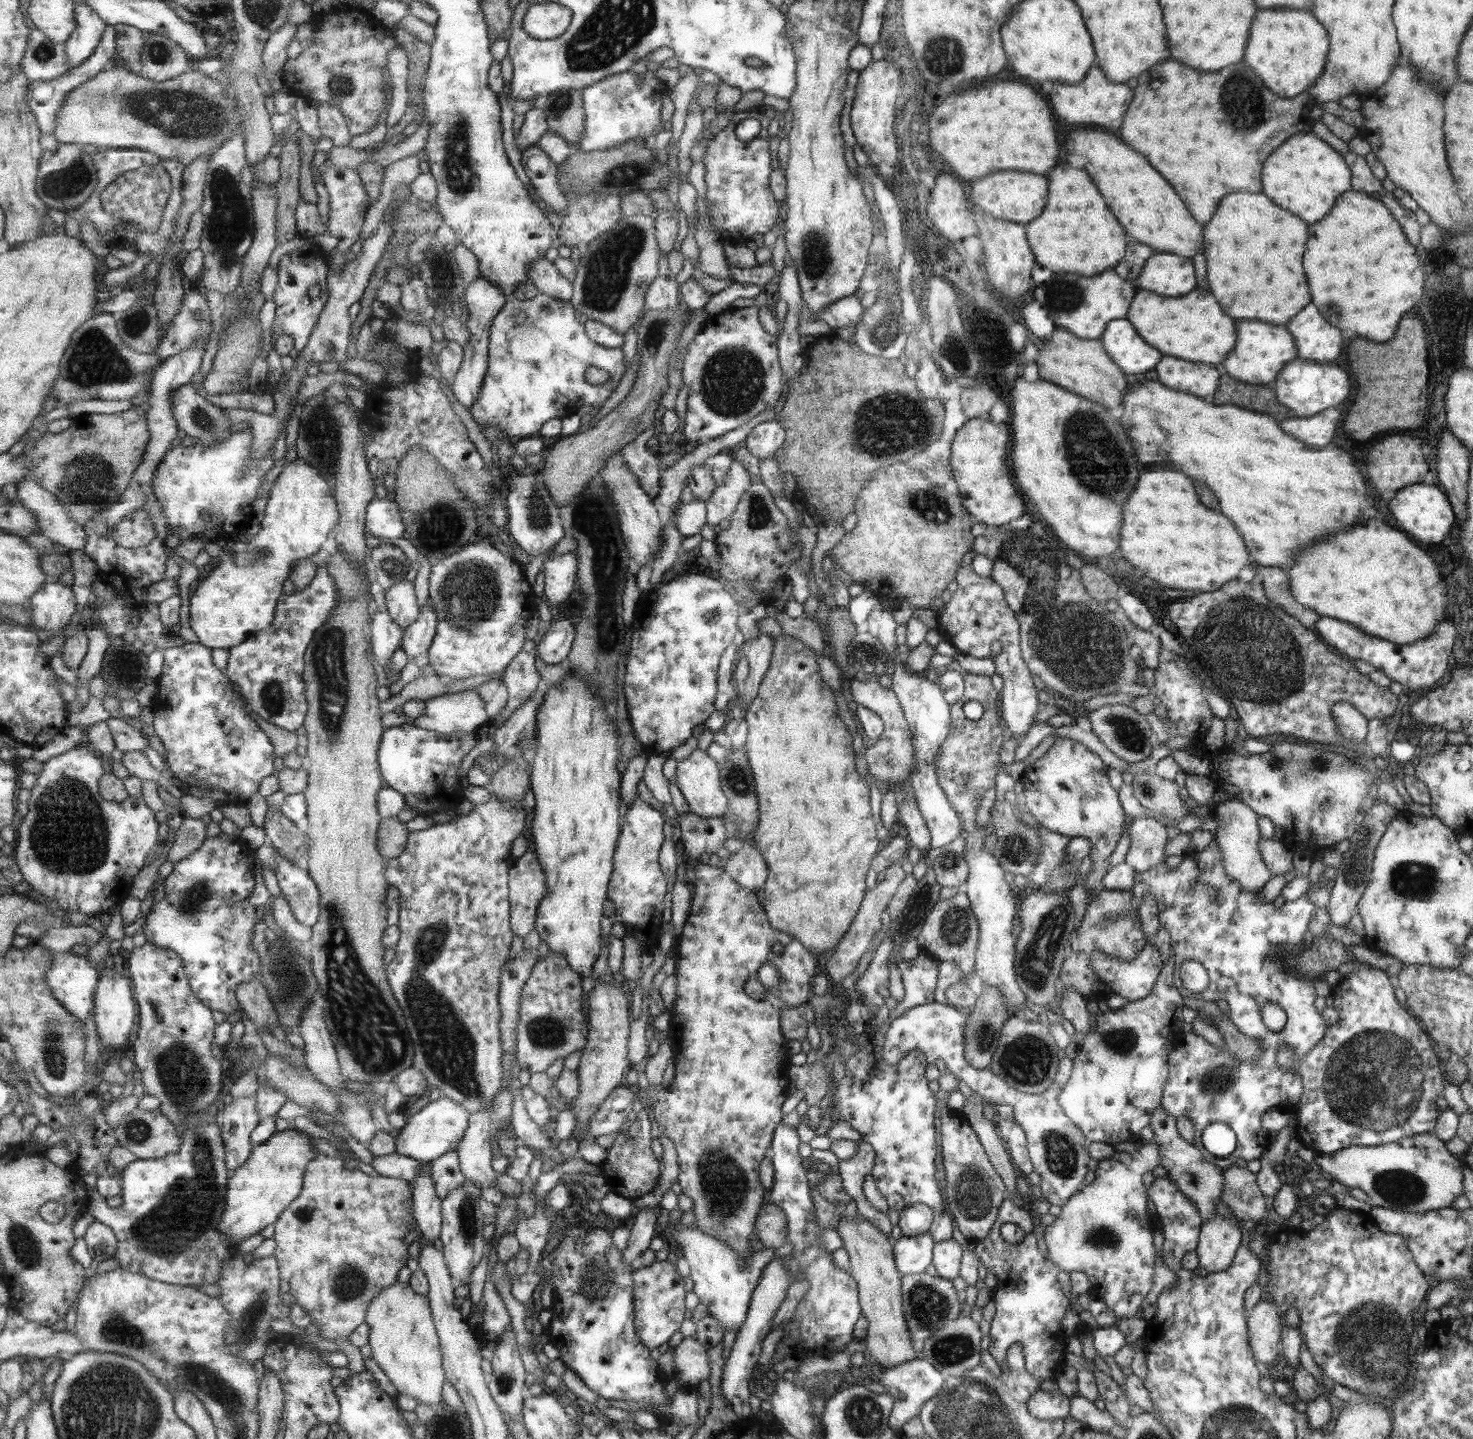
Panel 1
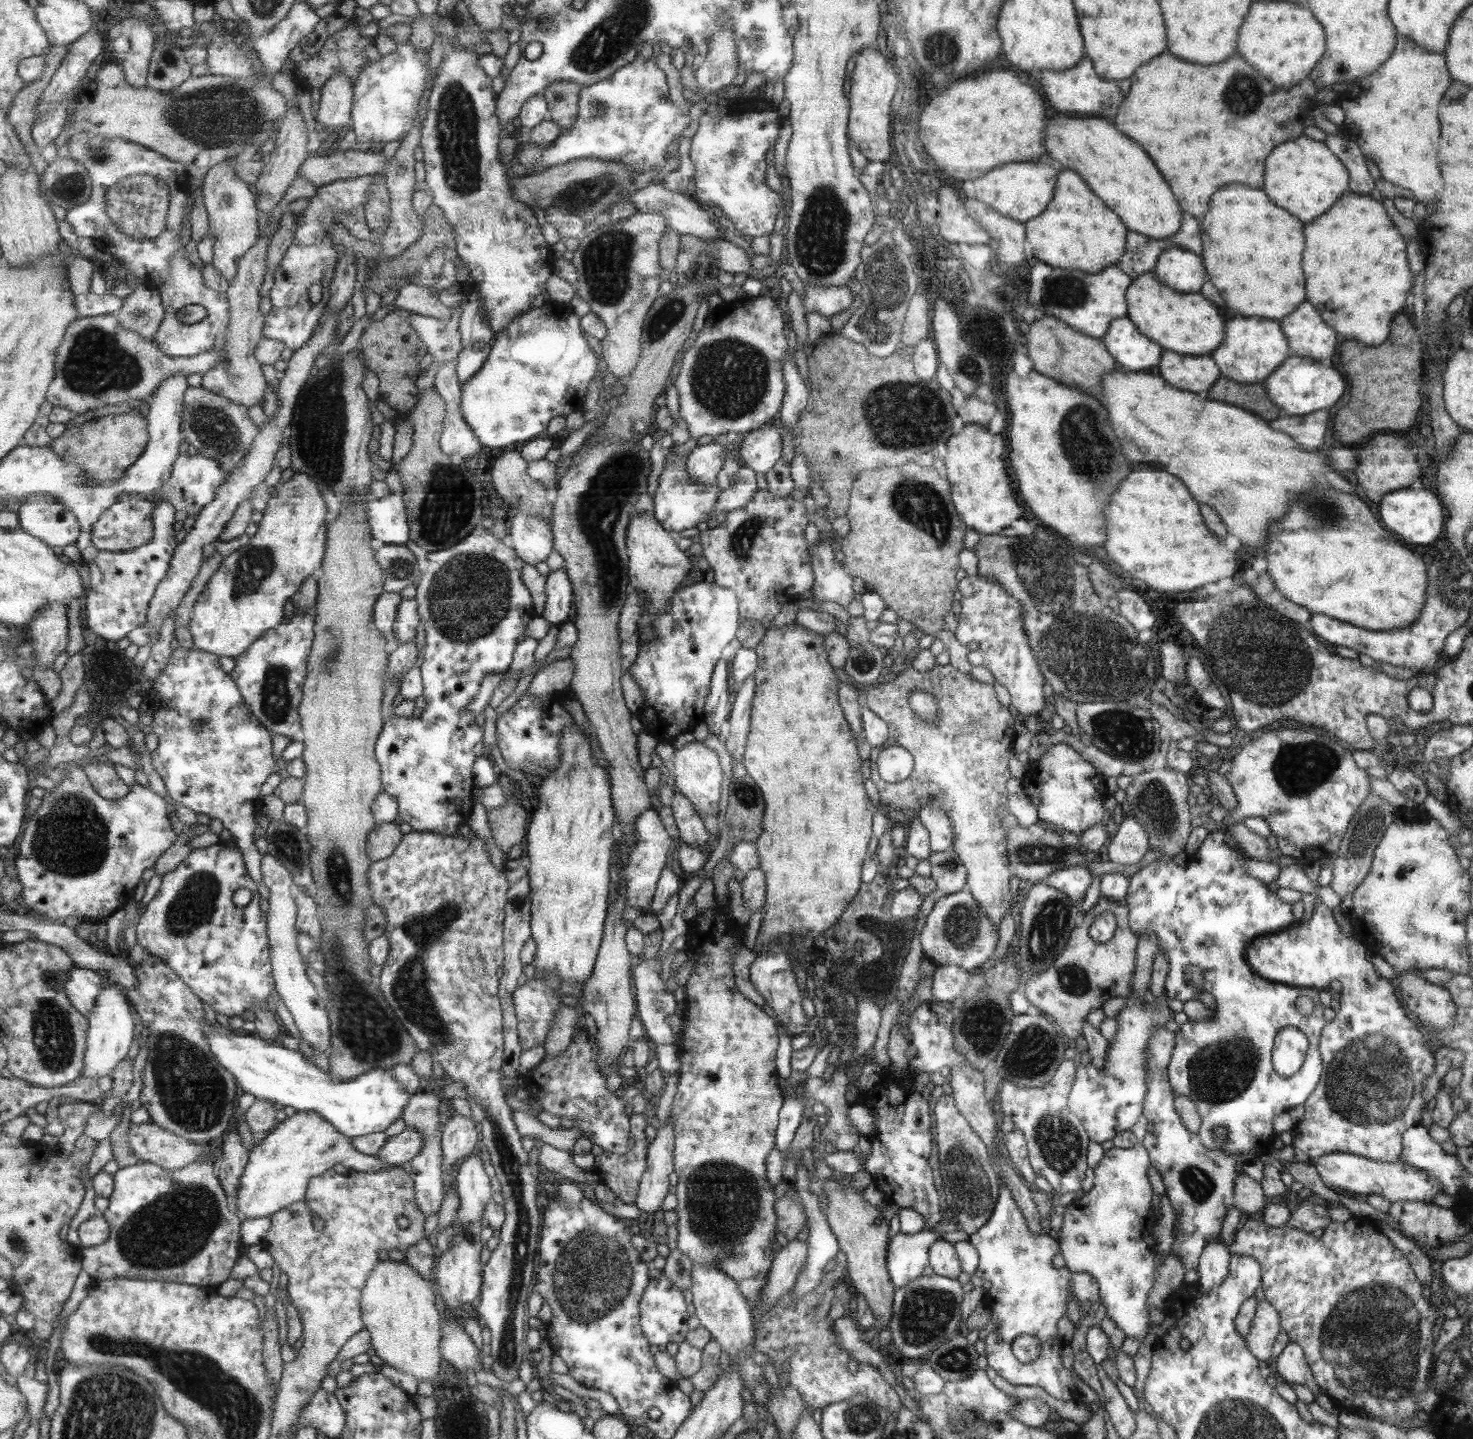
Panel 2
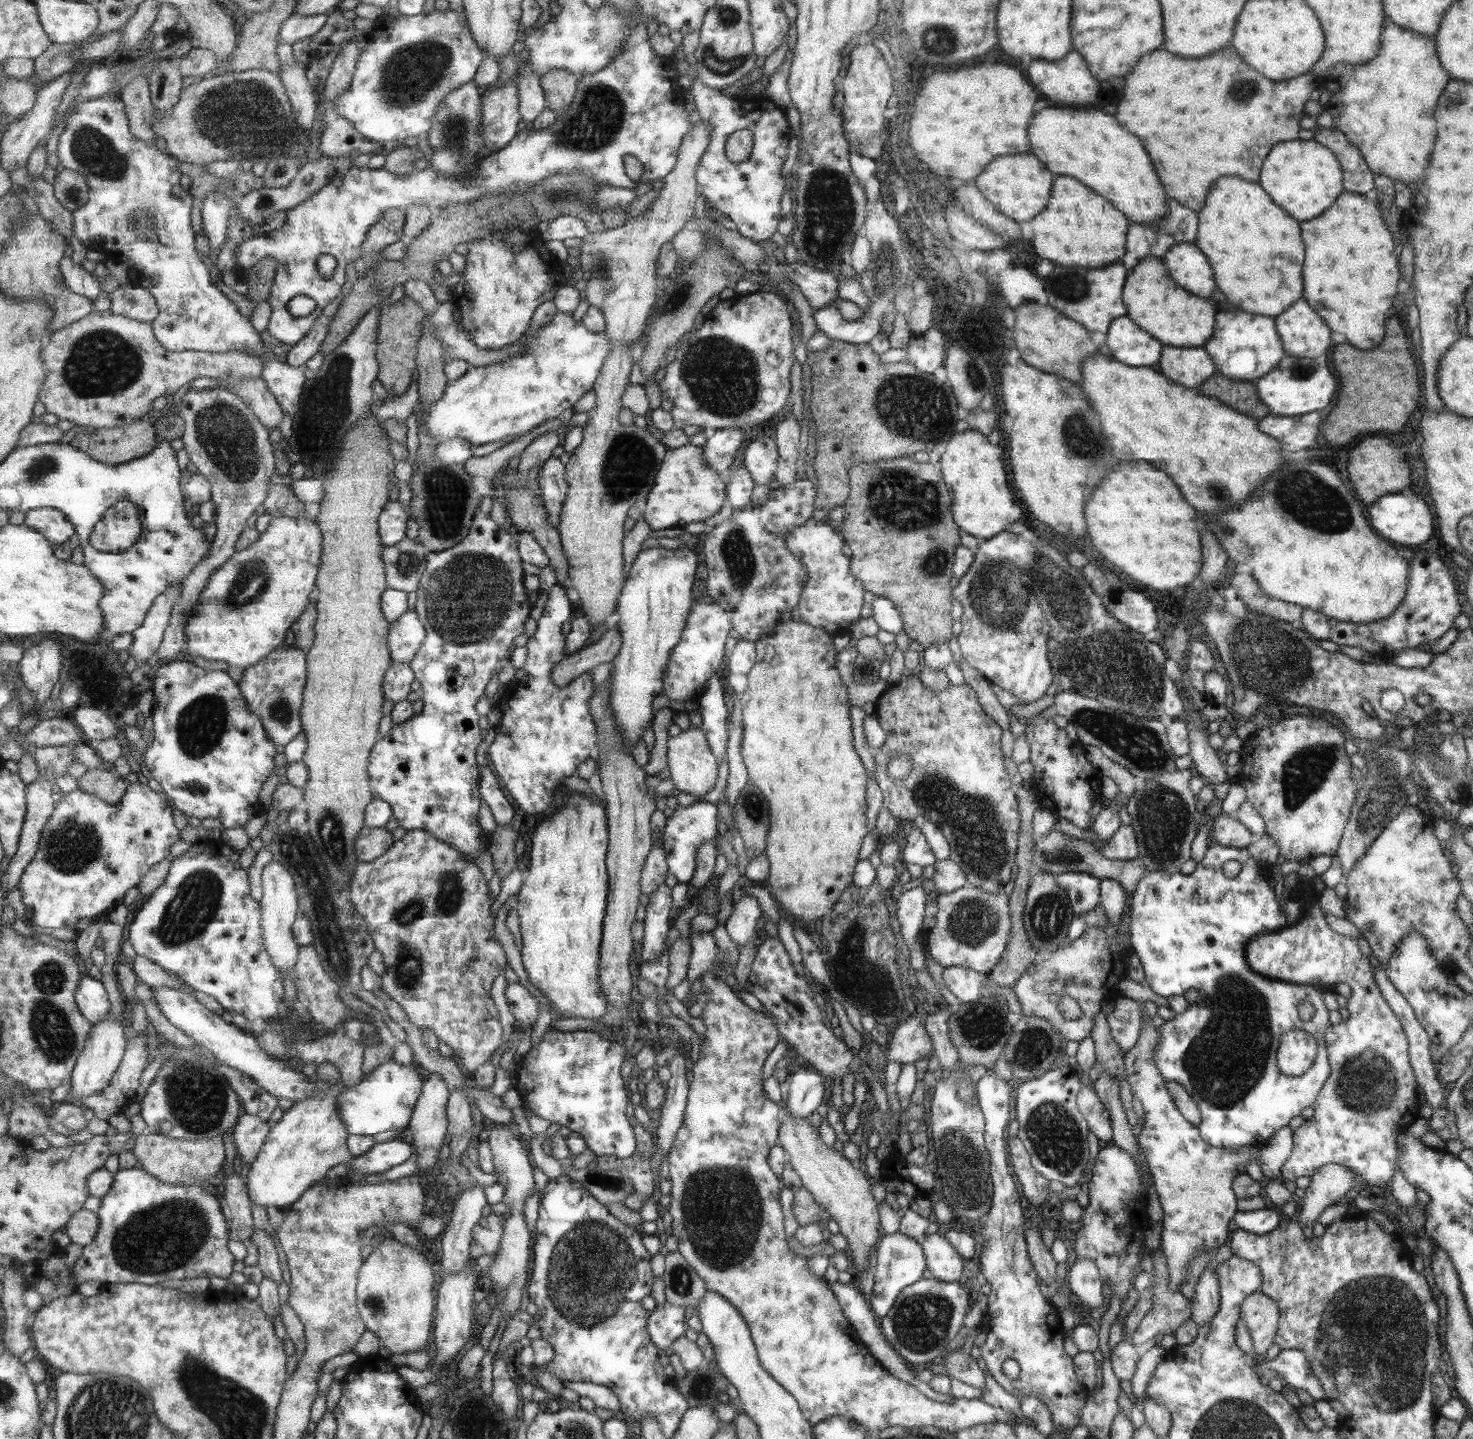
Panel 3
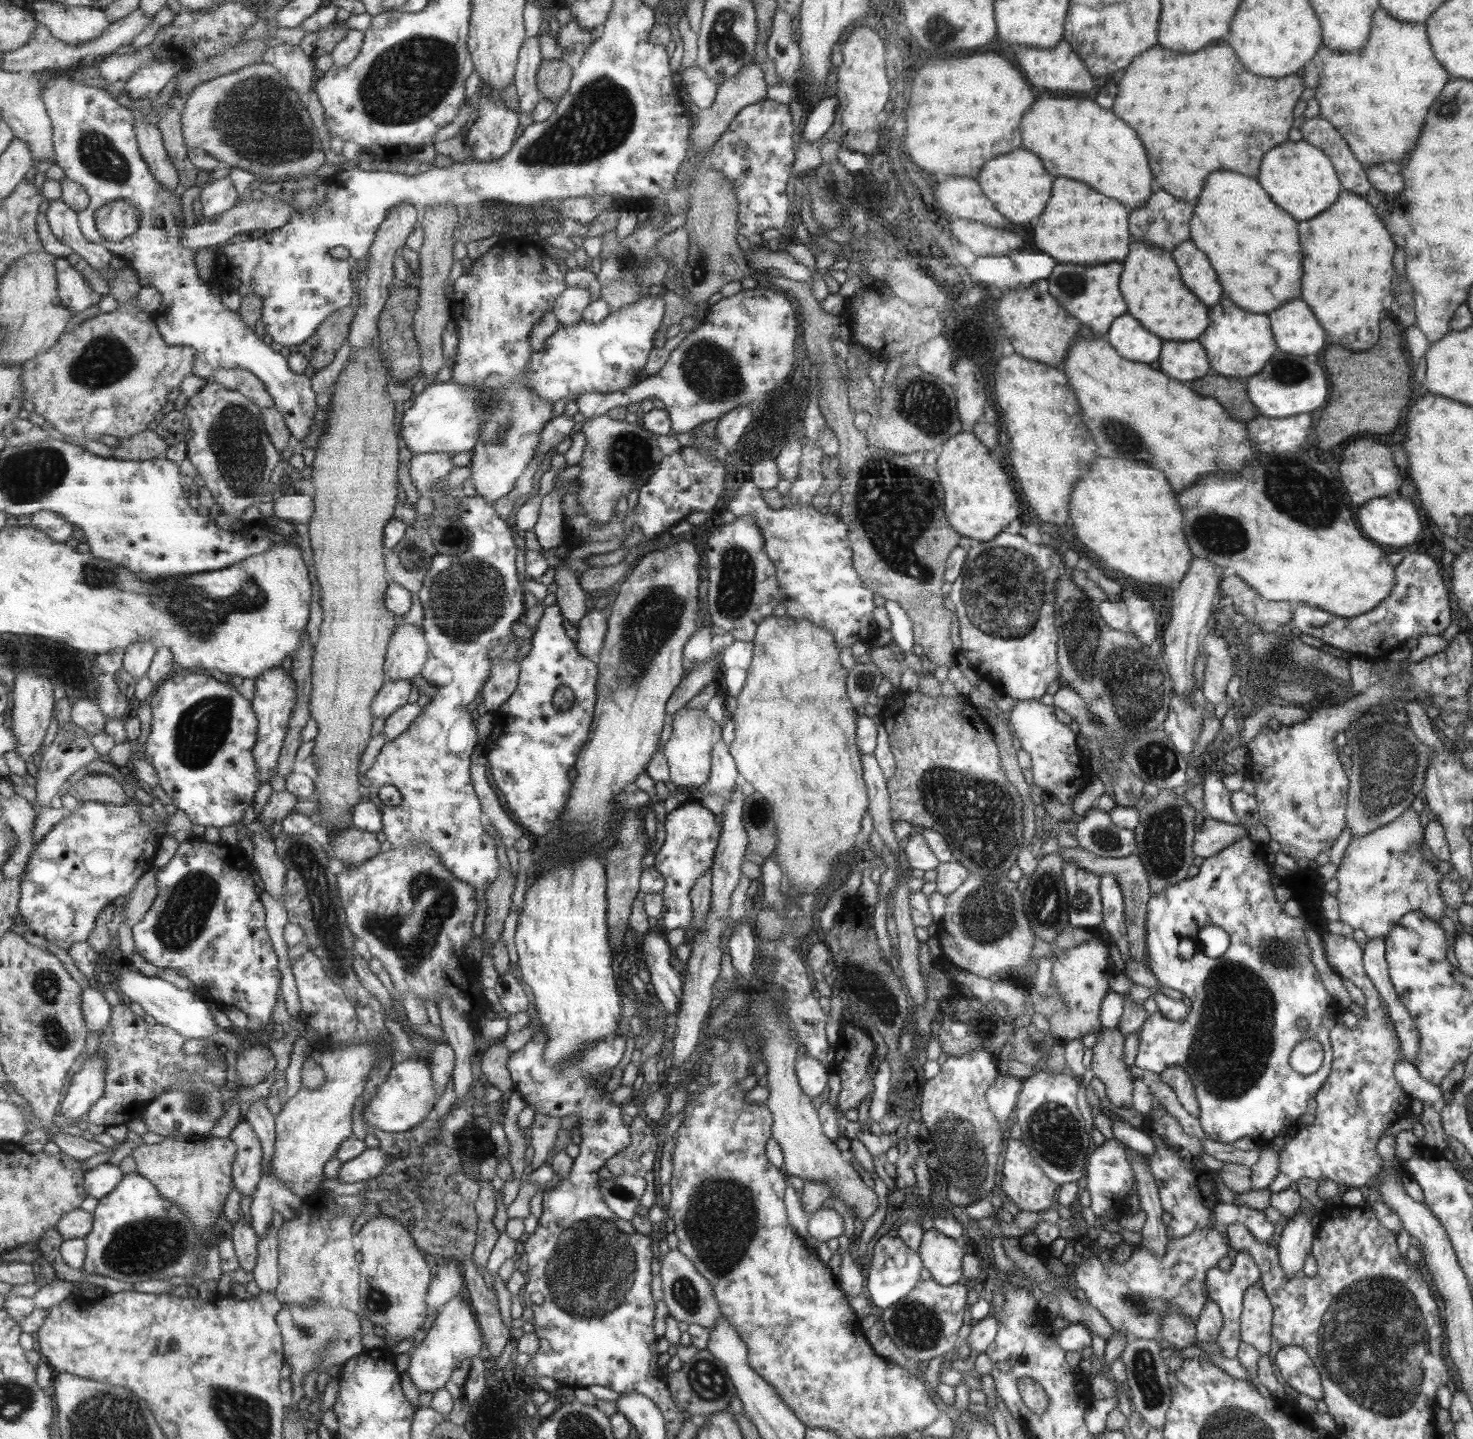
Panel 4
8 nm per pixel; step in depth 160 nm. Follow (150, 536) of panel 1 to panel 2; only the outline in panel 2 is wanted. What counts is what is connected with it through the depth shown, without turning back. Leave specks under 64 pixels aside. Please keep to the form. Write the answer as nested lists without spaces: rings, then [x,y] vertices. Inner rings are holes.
[[[186,453],[181,454],[173,468],[171,481],[163,487],[163,491],[156,498],[161,497],[161,500],[171,502],[177,511],[184,511],[187,515],[189,514],[197,519],[203,512],[203,508],[215,501],[219,488],[229,478],[230,476],[219,467],[219,462],[211,461],[200,454],[192,457]],[[123,494],[93,526],[92,541],[99,550],[125,552],[140,550],[155,534],[155,501],[141,495]]]

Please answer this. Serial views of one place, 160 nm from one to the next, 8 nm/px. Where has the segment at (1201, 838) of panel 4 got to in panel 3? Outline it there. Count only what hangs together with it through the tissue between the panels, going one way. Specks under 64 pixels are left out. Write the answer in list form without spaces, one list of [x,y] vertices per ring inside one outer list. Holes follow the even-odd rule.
[[[1225,813],[1215,817],[1210,827],[1210,840],[1219,846],[1246,848],[1253,837],[1245,826]]]

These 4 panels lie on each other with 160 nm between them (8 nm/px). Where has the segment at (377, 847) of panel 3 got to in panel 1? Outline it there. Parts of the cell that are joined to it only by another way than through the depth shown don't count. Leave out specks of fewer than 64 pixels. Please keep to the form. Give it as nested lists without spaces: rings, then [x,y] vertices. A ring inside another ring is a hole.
[[[399,818],[382,819],[378,830],[378,849],[386,860],[401,856],[406,851],[410,832]]]

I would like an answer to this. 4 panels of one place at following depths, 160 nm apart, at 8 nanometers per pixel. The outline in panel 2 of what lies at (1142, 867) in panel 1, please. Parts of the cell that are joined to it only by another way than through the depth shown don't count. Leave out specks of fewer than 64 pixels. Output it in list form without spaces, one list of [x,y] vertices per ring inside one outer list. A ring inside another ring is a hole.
[[[1123,811],[1118,830],[1106,848],[1107,860],[1115,864],[1135,864],[1147,852],[1149,840],[1142,825]]]

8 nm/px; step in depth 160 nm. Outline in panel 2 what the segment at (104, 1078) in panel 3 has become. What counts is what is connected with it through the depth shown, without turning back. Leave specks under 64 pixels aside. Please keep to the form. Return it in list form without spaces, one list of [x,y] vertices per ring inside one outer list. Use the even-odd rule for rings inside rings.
[[[108,980],[105,991],[97,999],[97,1006],[88,1016],[90,1030],[85,1068],[82,1074],[89,1076],[92,1080],[100,1080],[113,1073],[121,1062],[128,1058],[131,1044],[135,1040],[135,1020],[131,1014],[131,1003],[123,993],[121,986]]]

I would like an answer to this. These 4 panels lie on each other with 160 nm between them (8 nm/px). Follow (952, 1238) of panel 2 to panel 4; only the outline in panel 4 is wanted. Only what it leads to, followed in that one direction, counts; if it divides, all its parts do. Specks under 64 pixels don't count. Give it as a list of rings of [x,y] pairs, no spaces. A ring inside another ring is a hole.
[[[889,1234],[881,1235],[871,1250],[870,1267],[867,1268],[865,1288],[869,1294],[869,1304],[878,1312],[907,1296],[920,1280],[921,1268],[922,1262],[918,1253],[907,1248],[899,1237],[891,1237]]]

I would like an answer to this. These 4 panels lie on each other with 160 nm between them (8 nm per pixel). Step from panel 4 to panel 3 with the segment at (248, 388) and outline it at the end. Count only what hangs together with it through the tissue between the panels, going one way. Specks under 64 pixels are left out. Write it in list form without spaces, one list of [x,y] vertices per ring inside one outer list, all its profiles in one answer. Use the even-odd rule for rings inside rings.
[[[111,310],[93,311],[71,326],[52,333],[42,348],[42,359],[46,379],[39,391],[39,398],[46,404],[47,412],[77,426],[91,426],[93,429],[117,428],[143,420],[151,412],[153,400],[175,394],[179,388],[197,379],[216,378],[237,382],[246,378],[262,378],[264,369],[264,360],[250,352],[173,352],[162,345],[152,323],[116,315]]]

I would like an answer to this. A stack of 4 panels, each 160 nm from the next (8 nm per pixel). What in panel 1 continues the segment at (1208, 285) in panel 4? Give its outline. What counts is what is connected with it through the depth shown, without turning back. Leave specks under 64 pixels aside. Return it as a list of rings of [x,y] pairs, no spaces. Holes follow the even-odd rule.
[[[1154,253],[1146,261],[1136,290],[1147,289],[1159,296],[1178,297],[1189,294],[1195,286],[1191,259],[1175,253]]]

